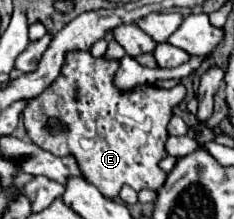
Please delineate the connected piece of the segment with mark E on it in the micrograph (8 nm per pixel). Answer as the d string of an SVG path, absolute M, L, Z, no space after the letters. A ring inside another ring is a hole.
M71 52L59 78L23 110L31 142L55 156L73 156L83 178L97 186L105 198L117 198L123 186L131 186L135 192L143 188L159 190L163 186L167 174L159 168L159 162L167 156L167 124L173 108L185 98L183 84L169 90L151 84L139 84L129 92L121 90L113 84L117 70L117 60L93 58L89 52ZM51 118L61 122L61 132L53 134L49 130Z

